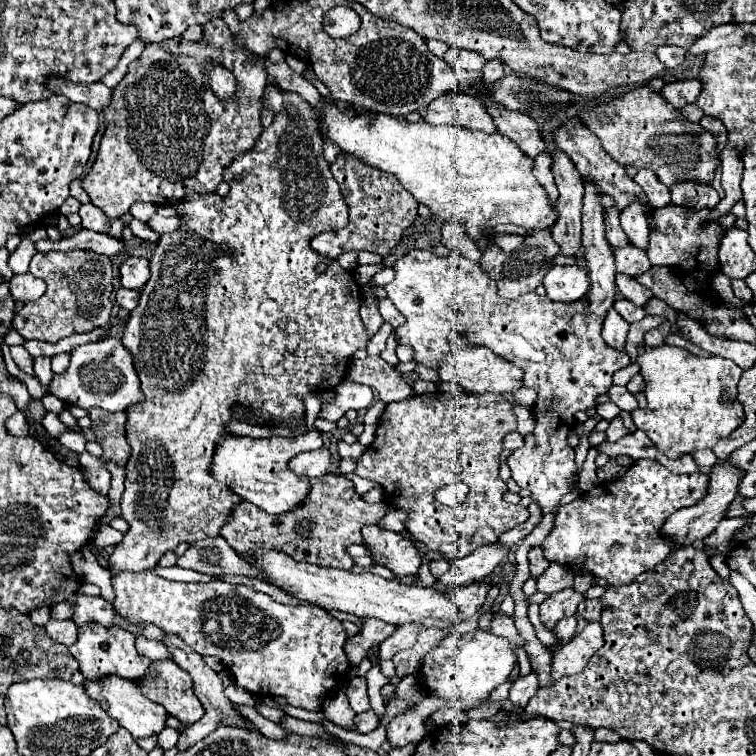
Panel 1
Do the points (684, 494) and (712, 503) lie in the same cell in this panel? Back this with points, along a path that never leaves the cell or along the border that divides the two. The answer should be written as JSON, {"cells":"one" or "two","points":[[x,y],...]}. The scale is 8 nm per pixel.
{"cells":"two","points":[[667,537],[662,535],[663,524],[671,517],[671,514],[674,514],[681,508],[694,506],[708,494],[710,475]]}

